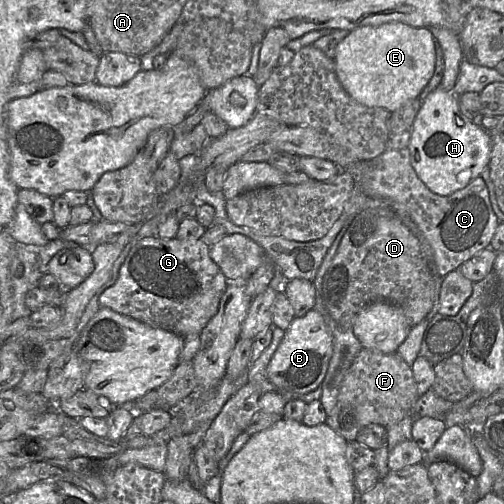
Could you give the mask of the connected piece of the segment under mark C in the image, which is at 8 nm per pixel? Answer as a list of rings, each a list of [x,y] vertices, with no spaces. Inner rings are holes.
[[[418,96],[391,112],[384,152],[371,160],[349,166],[353,166],[355,182],[365,195],[388,201],[399,216],[409,216],[418,226],[432,248],[437,273],[445,277],[491,245],[500,221],[482,177],[477,177],[463,189],[441,196],[433,193],[417,176],[410,162],[409,141],[421,103]]]

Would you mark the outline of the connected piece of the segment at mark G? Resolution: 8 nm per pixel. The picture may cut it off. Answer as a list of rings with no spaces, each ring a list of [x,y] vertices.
[[[141,239],[130,250],[115,283],[100,295],[100,306],[184,338],[200,334],[218,312],[228,285],[210,256],[210,247],[202,239]]]

